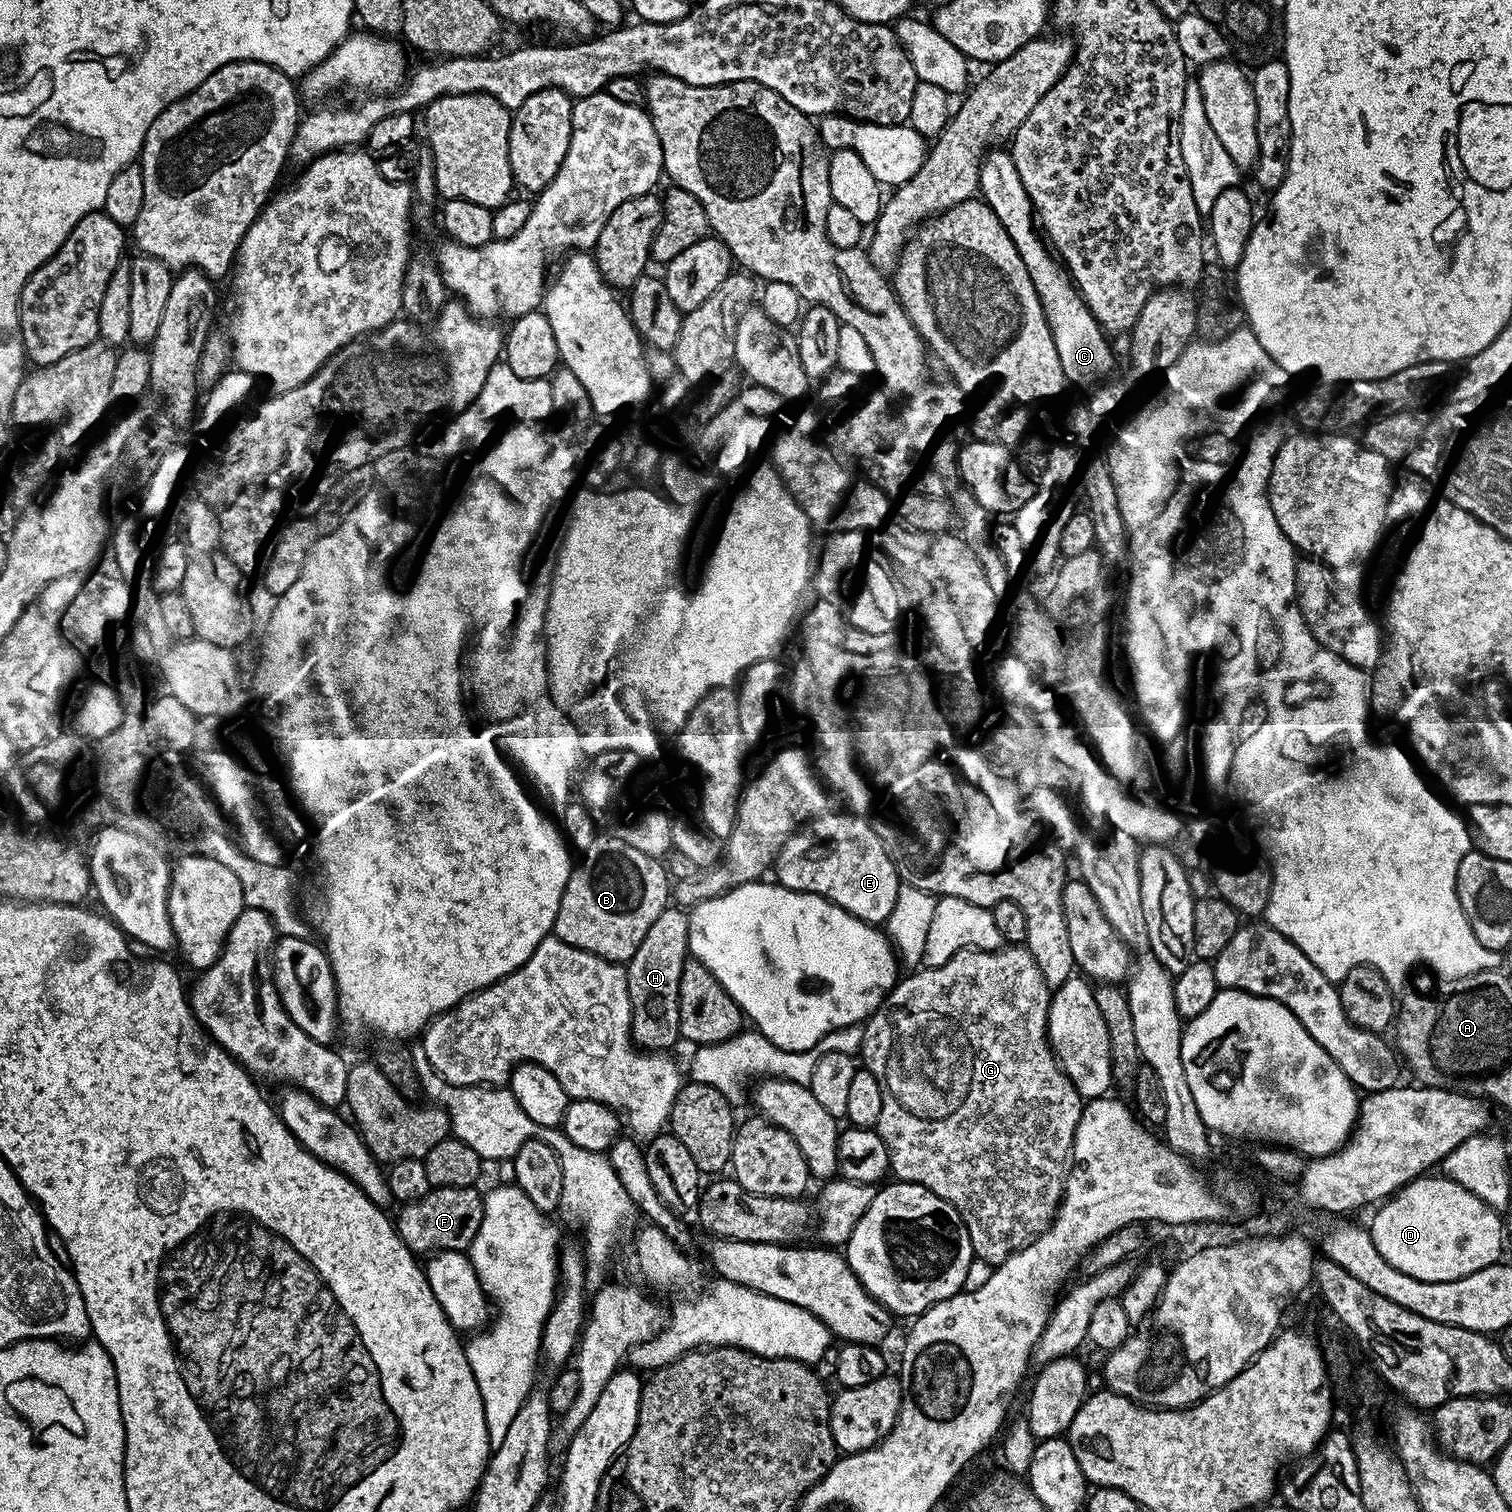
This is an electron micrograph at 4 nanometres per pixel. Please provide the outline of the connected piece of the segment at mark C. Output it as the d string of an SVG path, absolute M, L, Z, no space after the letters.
M989 149L981 160L979 195L1002 222L1003 229L1010 235L1027 273L1030 274L1031 284L1043 307L1055 350L1058 351L1058 360L1062 364L1065 381L1071 385L1094 384L1106 377L1114 366L1112 350L1106 340L1107 335L1090 314L1067 273L1060 269L1057 259L1051 255L1049 247L1038 231L1032 202L1026 194L1025 187L1022 186L1011 153L1005 149L1004 151L994 149Z

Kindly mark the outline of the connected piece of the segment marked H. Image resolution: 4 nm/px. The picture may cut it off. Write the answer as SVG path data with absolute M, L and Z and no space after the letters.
M679 906L664 908L626 965L632 1015L630 1040L637 1049L667 1053L672 1050L668 1048L681 1043L680 978L689 956L688 912Z

